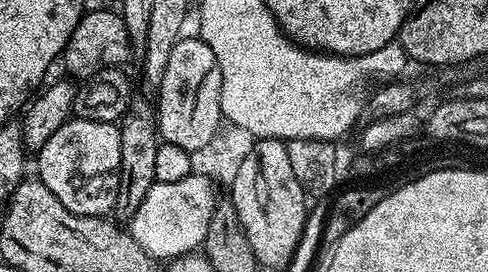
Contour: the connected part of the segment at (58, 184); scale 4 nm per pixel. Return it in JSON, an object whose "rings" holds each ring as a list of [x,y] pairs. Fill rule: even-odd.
{"rings":[[[70,118],[46,138],[37,156],[39,180],[66,210],[79,216],[107,217],[115,209],[122,187],[122,140],[116,124]]]}

